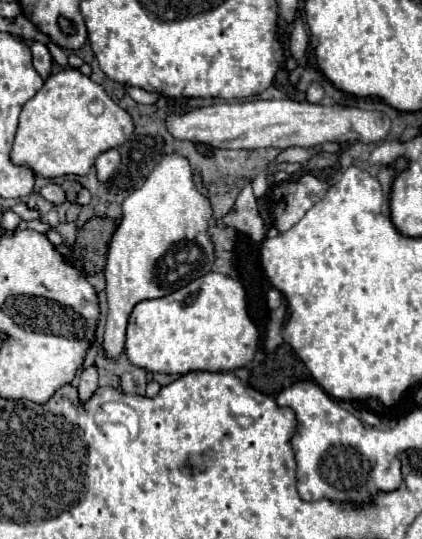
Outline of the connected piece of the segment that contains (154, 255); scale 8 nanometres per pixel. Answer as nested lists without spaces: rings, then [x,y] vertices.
[[[164,156],[142,188],[124,200],[122,210],[122,222],[112,236],[106,260],[108,320],[102,346],[108,360],[118,360],[124,354],[128,318],[138,302],[162,298],[208,274],[214,266],[214,244],[206,234],[212,210],[196,190],[192,168],[184,156]]]

